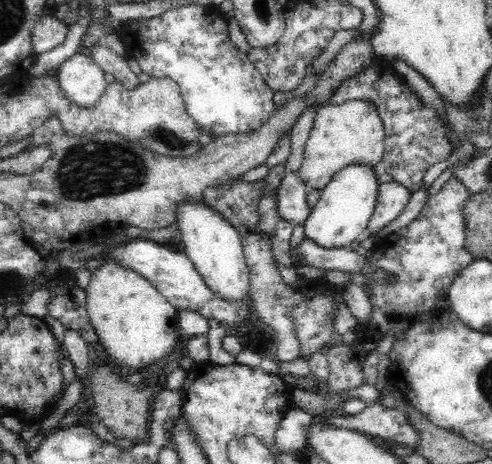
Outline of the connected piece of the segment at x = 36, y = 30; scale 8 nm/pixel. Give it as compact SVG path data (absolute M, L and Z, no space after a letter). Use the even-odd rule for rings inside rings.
M42 16L35 22L32 29L31 41L36 54L44 54L44 51L52 50L64 42L67 28L70 22L60 23L53 16Z

